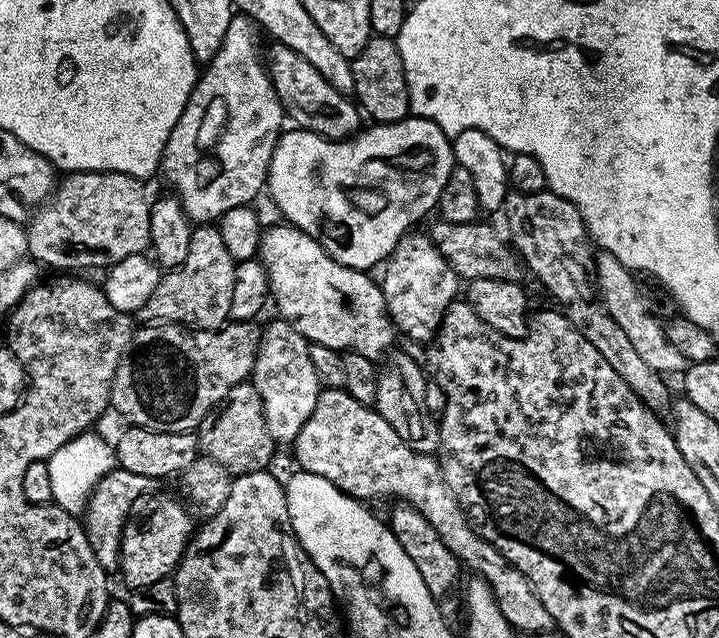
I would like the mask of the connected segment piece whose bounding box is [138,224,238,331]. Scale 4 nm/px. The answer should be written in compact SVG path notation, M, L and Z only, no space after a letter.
M197 225L191 234L190 252L179 268L165 271L146 306L138 313L144 322L194 323L201 331L221 331L233 319L234 280L237 261L222 240L219 227Z

